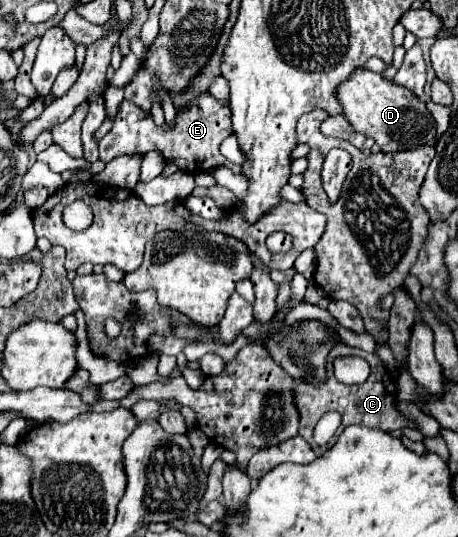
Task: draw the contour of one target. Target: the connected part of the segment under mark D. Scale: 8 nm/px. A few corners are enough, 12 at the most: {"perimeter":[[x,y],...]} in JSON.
{"perimeter":[[366,69],[338,87],[344,117],[384,153],[436,143],[410,89]]}

